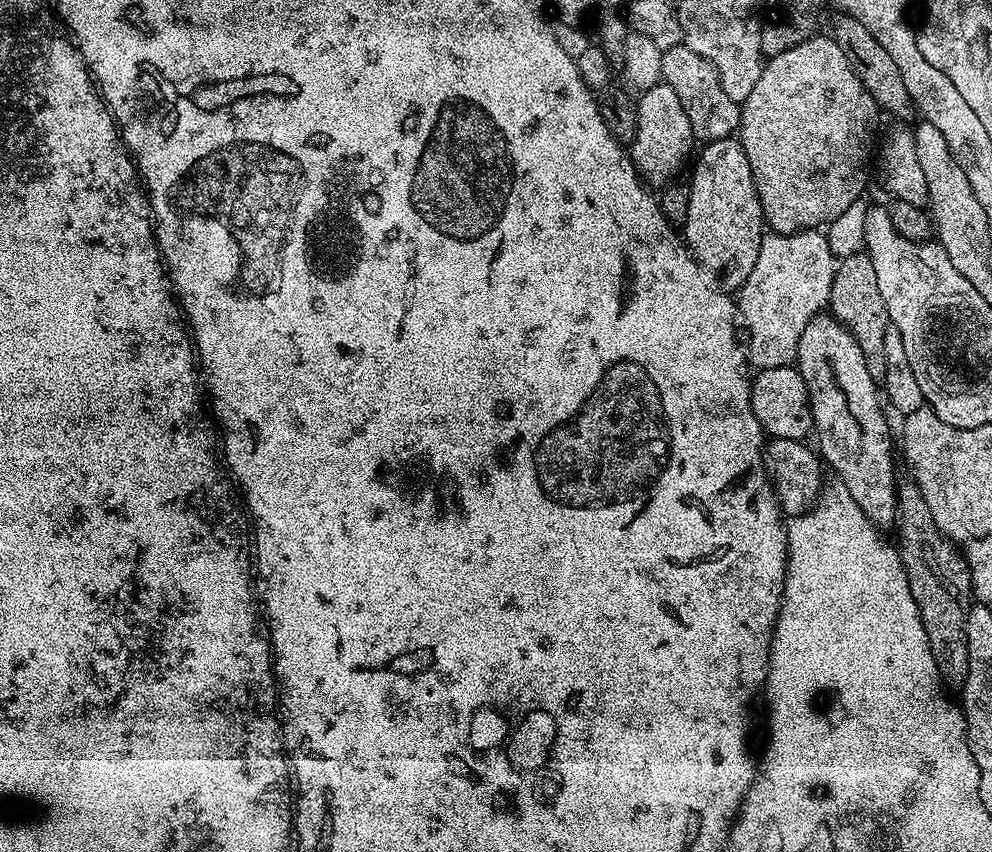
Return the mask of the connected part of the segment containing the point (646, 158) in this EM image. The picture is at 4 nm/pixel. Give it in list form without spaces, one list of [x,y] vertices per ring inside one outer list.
[[[661,82],[643,89],[636,100],[636,113],[638,134],[634,134],[630,145],[632,163],[636,165],[636,171],[645,184],[660,190],[673,183],[684,167],[689,167],[698,141],[678,94],[674,94],[669,84]]]

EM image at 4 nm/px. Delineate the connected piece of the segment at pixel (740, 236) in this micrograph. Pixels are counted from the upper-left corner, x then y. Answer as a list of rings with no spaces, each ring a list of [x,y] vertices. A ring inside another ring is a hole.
[[[727,136],[721,140],[709,140],[699,149],[691,172],[692,184],[687,185],[688,213],[682,225],[684,243],[701,268],[709,273],[721,272],[724,275],[725,289],[738,290],[746,278],[750,278],[750,270],[754,270],[754,262],[758,262],[758,250],[766,234],[764,211],[758,198],[754,174],[750,170],[750,158],[746,158],[746,150],[740,145],[739,139]]]

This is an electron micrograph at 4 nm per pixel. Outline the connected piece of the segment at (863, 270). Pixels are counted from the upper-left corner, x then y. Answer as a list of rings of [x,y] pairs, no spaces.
[[[867,251],[855,252],[837,263],[828,308],[840,325],[859,340],[872,379],[883,381],[886,374],[886,330],[890,321],[888,307],[882,302],[882,293],[878,290],[878,273],[874,271],[874,262],[870,262]]]

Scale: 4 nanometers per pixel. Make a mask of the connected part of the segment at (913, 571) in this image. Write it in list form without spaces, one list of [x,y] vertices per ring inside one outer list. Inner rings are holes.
[[[914,482],[901,483],[896,489],[896,532],[900,560],[910,582],[910,594],[918,602],[918,614],[938,662],[938,670],[945,681],[956,686],[963,685],[968,677],[968,643],[966,642],[966,622],[968,609],[972,607],[972,575],[968,572],[968,562],[958,551],[955,544],[938,530],[922,490]]]

